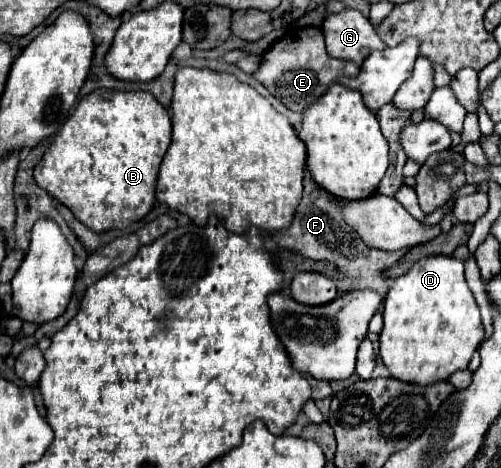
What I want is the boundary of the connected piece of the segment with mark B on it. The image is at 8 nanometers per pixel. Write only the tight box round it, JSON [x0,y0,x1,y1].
[34,89,170,233]

